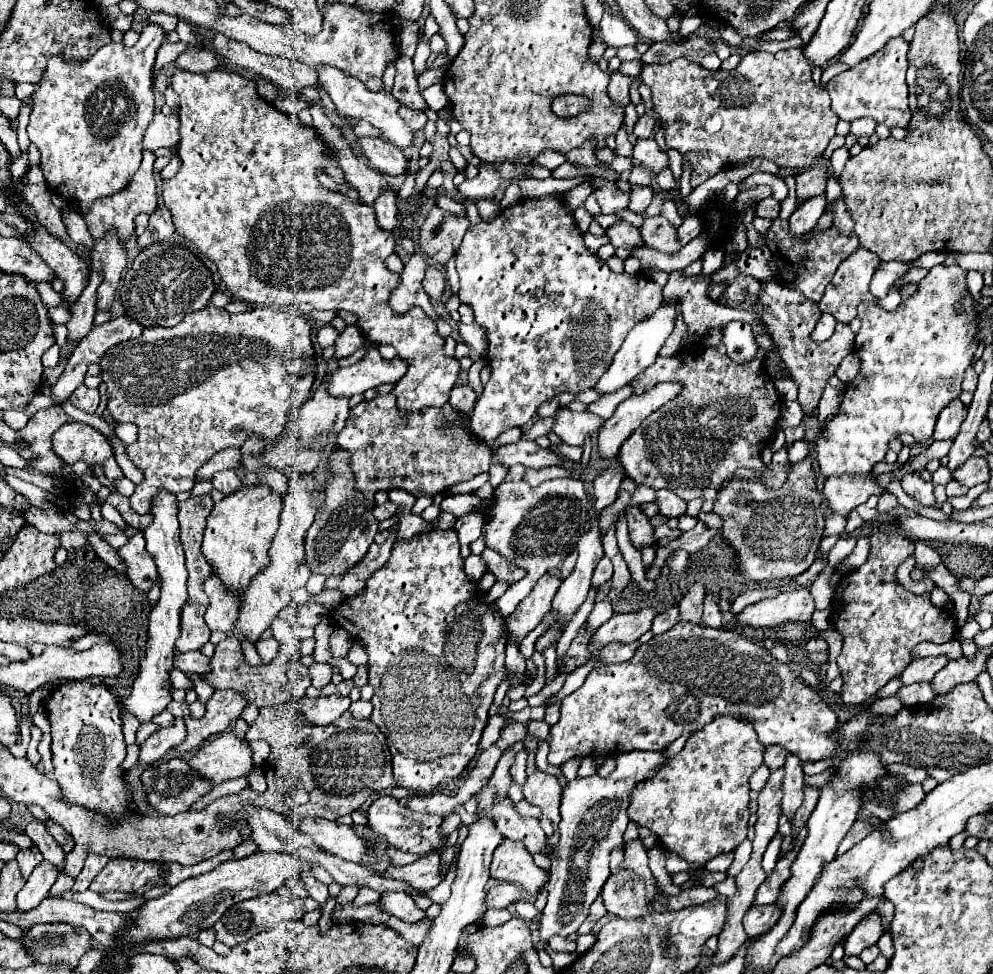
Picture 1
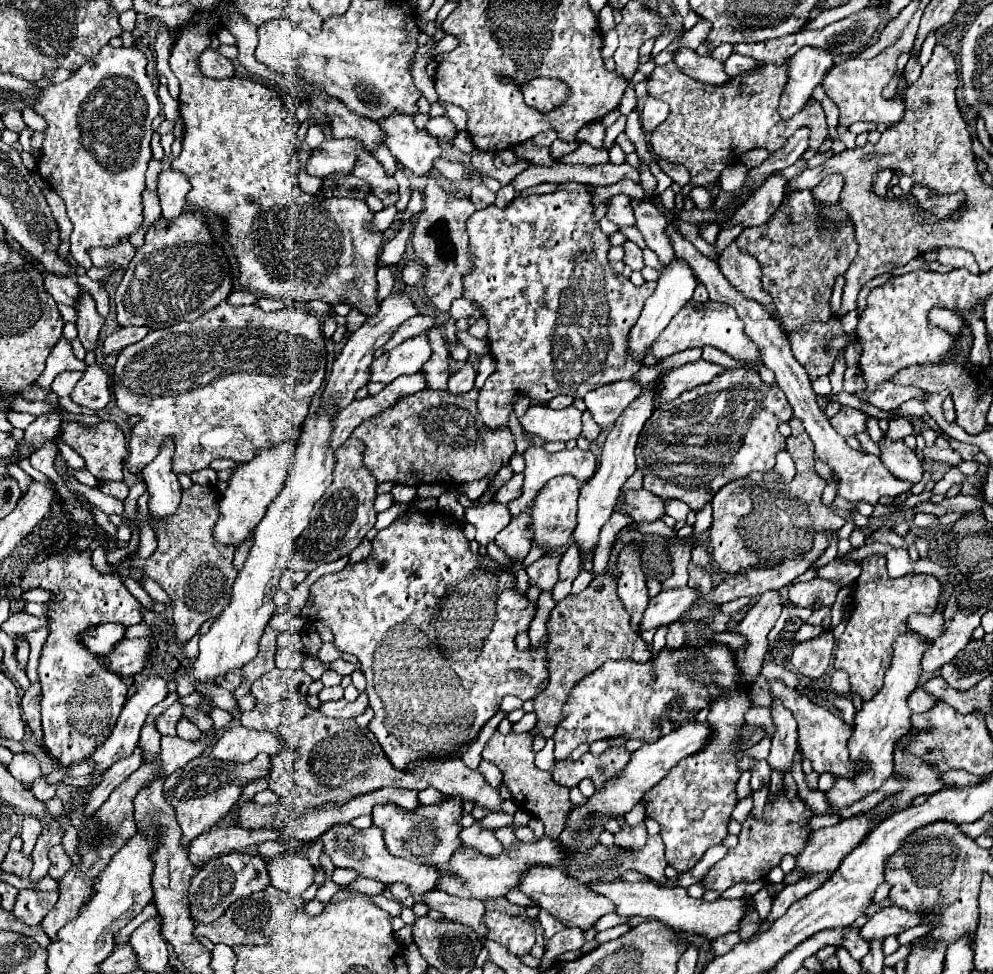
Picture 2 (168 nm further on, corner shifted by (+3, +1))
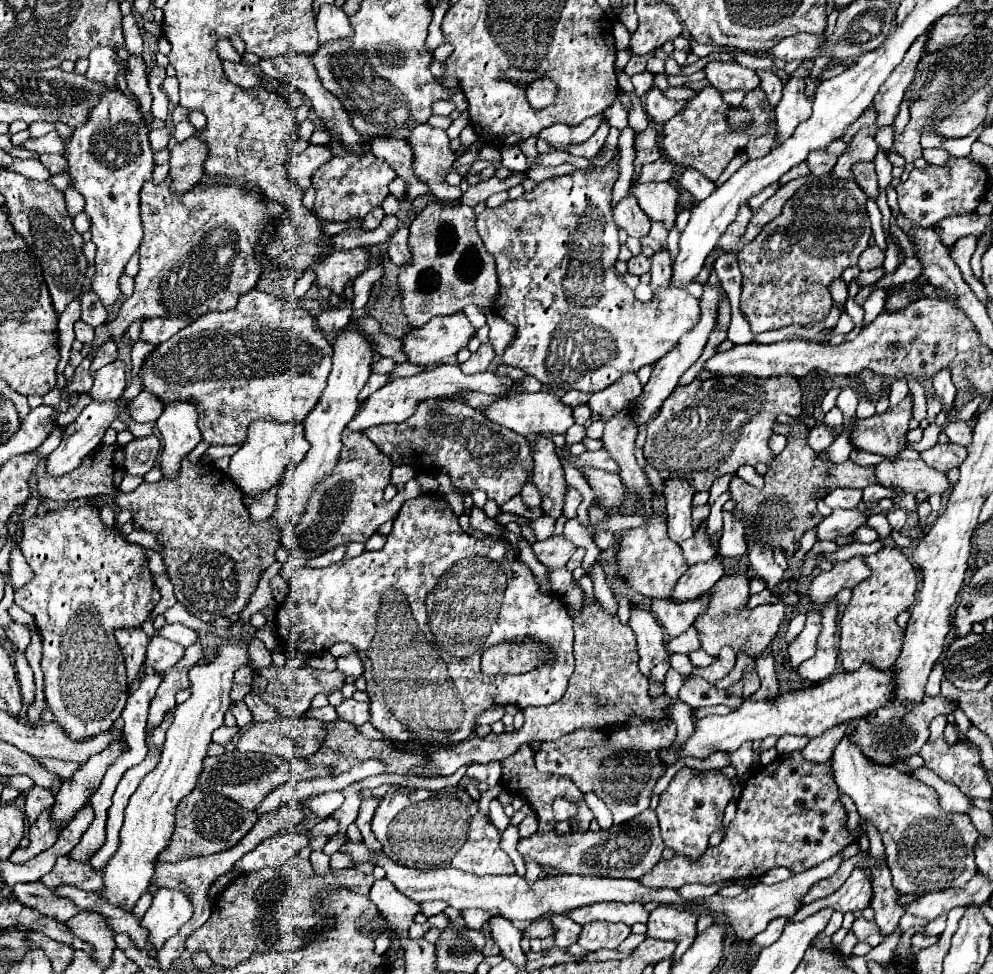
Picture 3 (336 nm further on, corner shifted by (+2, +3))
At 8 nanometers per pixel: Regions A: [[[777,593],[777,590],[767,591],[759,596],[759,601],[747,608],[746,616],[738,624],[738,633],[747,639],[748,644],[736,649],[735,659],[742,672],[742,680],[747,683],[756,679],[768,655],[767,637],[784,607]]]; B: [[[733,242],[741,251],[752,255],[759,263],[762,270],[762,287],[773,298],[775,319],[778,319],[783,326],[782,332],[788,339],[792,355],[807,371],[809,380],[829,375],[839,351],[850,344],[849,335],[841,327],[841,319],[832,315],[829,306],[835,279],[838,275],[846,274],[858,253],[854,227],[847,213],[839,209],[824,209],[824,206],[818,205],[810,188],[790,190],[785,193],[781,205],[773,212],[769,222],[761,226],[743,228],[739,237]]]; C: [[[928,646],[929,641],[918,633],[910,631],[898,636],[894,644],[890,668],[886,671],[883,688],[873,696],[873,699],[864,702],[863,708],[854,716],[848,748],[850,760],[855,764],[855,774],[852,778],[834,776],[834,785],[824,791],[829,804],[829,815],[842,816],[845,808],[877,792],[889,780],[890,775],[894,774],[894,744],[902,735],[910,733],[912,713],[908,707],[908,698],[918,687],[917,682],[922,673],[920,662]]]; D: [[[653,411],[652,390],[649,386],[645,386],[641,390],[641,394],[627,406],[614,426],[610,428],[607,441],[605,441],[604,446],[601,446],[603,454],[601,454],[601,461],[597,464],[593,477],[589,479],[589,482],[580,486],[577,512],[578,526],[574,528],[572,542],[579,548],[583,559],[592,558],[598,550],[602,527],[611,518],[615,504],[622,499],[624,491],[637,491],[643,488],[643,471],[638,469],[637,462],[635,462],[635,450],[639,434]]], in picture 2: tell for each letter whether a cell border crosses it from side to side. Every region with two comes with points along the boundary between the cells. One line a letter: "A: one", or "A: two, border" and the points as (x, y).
A: one
B: two, border (832, 316), (825, 321), (806, 322), (793, 330), (783, 328)
C: one
D: two, border (637, 467), (622, 483), (620, 487), (621, 496)

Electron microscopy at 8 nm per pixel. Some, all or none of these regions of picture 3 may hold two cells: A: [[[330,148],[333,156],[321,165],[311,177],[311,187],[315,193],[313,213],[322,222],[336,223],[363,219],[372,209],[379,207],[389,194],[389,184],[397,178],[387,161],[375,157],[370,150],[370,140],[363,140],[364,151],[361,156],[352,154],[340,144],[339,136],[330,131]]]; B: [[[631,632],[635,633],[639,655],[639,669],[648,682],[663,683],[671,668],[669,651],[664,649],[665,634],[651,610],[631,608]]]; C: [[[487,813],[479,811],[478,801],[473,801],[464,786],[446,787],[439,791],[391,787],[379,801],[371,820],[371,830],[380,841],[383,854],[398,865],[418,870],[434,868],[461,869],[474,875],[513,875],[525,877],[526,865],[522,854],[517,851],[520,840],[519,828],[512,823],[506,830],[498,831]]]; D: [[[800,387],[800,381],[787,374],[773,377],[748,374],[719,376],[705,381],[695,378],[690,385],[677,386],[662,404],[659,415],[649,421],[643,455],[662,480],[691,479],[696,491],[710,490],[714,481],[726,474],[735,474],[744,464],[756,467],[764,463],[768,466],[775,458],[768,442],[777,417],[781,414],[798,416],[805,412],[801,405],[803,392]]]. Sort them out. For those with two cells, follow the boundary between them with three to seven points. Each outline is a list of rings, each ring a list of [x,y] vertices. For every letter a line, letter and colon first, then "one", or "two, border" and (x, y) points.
A: one
B: one
C: two, border (500, 833), (499, 846), (509, 857), (516, 873)
D: one

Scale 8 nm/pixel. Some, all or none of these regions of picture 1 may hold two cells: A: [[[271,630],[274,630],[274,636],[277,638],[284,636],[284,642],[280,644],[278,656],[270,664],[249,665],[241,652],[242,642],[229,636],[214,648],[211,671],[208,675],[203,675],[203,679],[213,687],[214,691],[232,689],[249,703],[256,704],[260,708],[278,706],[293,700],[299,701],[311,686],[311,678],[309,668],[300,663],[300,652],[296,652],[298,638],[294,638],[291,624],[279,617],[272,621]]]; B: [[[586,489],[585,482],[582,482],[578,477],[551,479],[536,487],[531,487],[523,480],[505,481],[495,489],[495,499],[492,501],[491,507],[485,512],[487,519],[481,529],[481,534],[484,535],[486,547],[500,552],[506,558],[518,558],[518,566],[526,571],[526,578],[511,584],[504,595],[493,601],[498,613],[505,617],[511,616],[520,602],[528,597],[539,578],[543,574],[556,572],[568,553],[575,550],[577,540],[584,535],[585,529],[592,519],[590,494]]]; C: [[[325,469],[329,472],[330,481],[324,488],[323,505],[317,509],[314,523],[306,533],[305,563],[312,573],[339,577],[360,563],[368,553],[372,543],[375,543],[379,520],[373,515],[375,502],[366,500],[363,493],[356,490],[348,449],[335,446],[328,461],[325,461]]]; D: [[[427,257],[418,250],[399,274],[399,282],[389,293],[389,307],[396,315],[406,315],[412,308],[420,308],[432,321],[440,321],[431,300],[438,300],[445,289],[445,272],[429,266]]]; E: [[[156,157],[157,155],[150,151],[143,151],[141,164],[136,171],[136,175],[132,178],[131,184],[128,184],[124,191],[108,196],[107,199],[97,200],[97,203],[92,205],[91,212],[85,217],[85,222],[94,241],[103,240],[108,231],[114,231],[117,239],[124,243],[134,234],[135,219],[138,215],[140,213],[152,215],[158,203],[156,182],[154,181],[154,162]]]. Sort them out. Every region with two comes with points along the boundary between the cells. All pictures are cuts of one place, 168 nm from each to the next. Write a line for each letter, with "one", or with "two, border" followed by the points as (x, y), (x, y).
A: one
B: one
C: one
D: two, border (429, 267), (424, 272), (421, 286), (431, 299)
E: one

